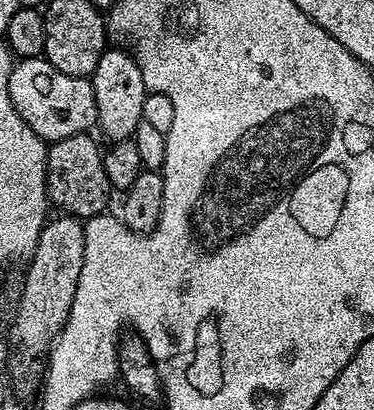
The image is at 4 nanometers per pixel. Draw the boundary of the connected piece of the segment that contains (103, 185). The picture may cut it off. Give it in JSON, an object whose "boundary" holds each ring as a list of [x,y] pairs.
{"boundary":[[[82,134],[52,141],[48,145],[47,174],[45,175],[45,192],[54,209],[78,218],[100,216],[109,204],[111,189],[107,170],[103,170],[101,161],[103,152],[92,140],[92,135]]]}

